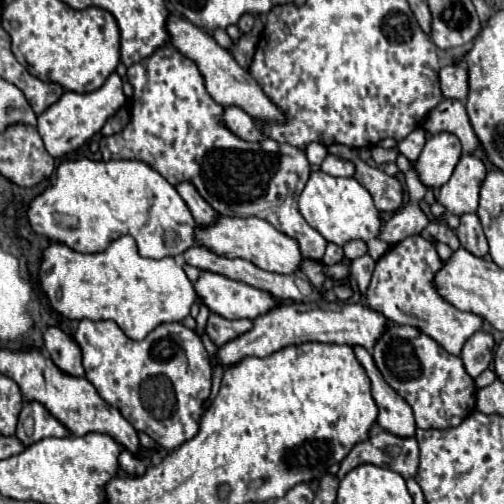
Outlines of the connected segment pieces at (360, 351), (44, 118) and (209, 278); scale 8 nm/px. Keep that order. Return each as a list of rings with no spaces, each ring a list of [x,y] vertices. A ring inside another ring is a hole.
[[[353,346],[353,352],[371,380],[371,394],[379,408],[379,416],[377,416],[379,426],[395,436],[403,436],[403,438],[415,436],[415,418],[411,414],[411,406],[407,406],[407,402],[403,402],[403,398],[399,398],[399,394],[395,394],[391,386],[387,386],[371,354],[363,346]]]
[[[113,72],[107,82],[89,94],[77,94],[77,92],[63,92],[63,96],[51,104],[43,114],[37,116],[37,132],[45,142],[47,152],[55,158],[63,158],[69,152],[83,146],[93,134],[97,134],[109,116],[113,116],[121,106],[125,104],[125,94],[121,88],[121,78],[117,72]]]
[[[201,272],[197,282],[193,282],[193,288],[201,304],[229,320],[255,320],[277,304],[271,294],[263,294],[263,290],[255,290],[245,282],[235,282],[215,272]]]

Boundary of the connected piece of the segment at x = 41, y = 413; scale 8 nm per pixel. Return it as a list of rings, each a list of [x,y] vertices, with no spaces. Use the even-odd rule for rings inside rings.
[[[25,402],[23,410],[19,414],[19,424],[17,424],[17,438],[23,442],[23,446],[31,446],[47,436],[55,436],[55,438],[65,438],[71,436],[71,432],[49,414],[49,410],[45,410],[39,402]],[[31,418],[33,420],[33,432],[29,434],[25,430],[25,420]]]

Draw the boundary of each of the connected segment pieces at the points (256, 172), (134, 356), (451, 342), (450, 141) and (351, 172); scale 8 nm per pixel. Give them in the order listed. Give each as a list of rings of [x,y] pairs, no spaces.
[[[167,44],[159,46],[149,58],[133,64],[127,70],[127,78],[135,90],[131,102],[131,120],[121,132],[101,138],[99,148],[103,160],[141,160],[173,186],[177,186],[179,182],[191,182],[219,214],[263,218],[285,236],[295,238],[303,258],[323,258],[327,240],[305,222],[297,208],[297,198],[311,174],[303,150],[275,140],[245,142],[241,138],[235,138],[235,134],[231,134],[231,130],[221,124],[223,106],[207,98],[207,90],[203,90],[203,78],[199,78],[199,70],[195,70],[195,64],[189,58],[183,58],[183,54],[179,54],[177,50],[171,50],[171,46]]]
[[[81,320],[75,330],[75,340],[83,352],[85,378],[95,386],[99,396],[117,408],[135,430],[149,434],[165,450],[173,450],[193,438],[199,430],[199,418],[203,416],[203,402],[211,392],[211,364],[209,354],[201,338],[185,328],[181,322],[161,324],[151,330],[143,340],[131,340],[115,322],[87,322]]]
[[[407,236],[405,240],[393,244],[377,266],[369,284],[369,306],[381,312],[395,324],[407,324],[419,328],[423,334],[431,336],[449,354],[459,354],[465,340],[483,328],[483,318],[473,312],[461,312],[451,306],[435,286],[435,274],[441,270],[443,262],[437,256],[435,244],[423,236]]]
[[[437,134],[437,136],[433,136],[433,138],[427,140],[425,148],[421,150],[421,154],[419,154],[419,158],[415,162],[409,162],[401,154],[401,156],[397,156],[397,166],[399,166],[399,170],[403,174],[407,170],[415,170],[417,176],[419,176],[419,180],[423,182],[423,186],[427,186],[427,188],[441,188],[451,178],[451,174],[453,174],[453,170],[455,170],[455,166],[459,162],[459,158],[461,158],[461,142],[453,134]]]
[[[327,156],[321,164],[321,170],[331,176],[345,176],[345,178],[355,176],[355,164],[351,160],[343,160],[337,156]]]

